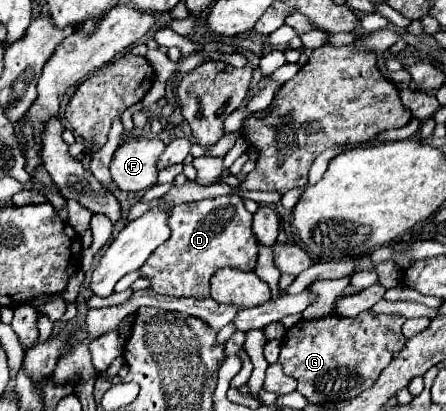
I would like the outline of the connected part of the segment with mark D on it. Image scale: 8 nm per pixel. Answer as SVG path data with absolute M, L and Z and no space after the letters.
M225 195L215 199L203 199L195 203L183 203L177 205L169 215L169 227L171 237L159 245L151 257L141 267L143 277L151 281L151 289L161 295L171 297L197 297L205 299L209 297L209 279L211 275L221 267L235 267L243 271L253 271L257 265L257 237L251 231L251 213L245 209L243 199L239 195Z

